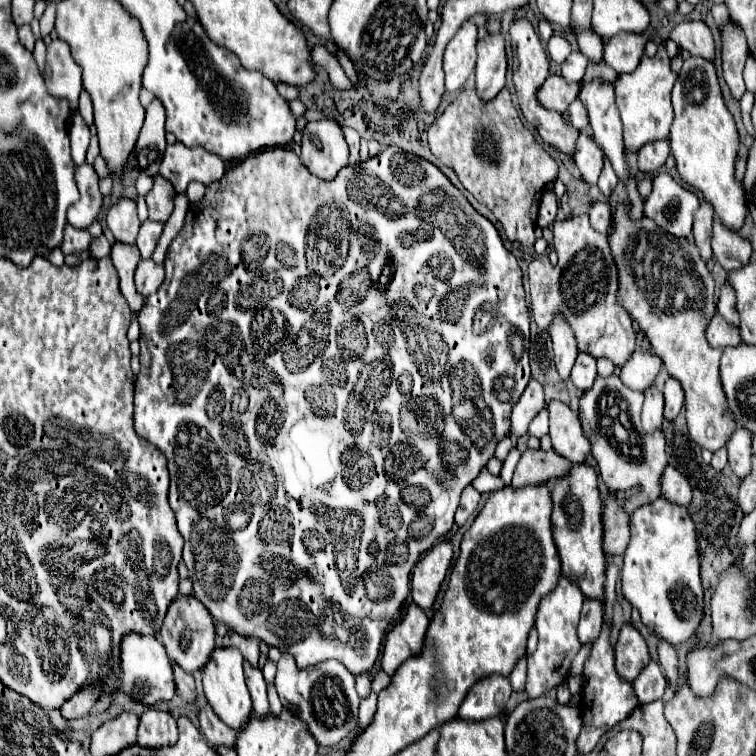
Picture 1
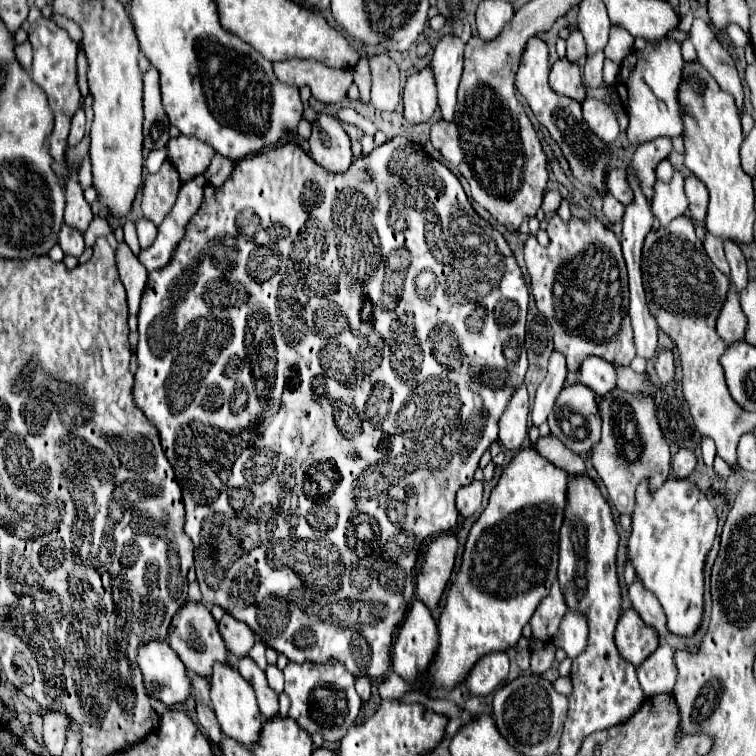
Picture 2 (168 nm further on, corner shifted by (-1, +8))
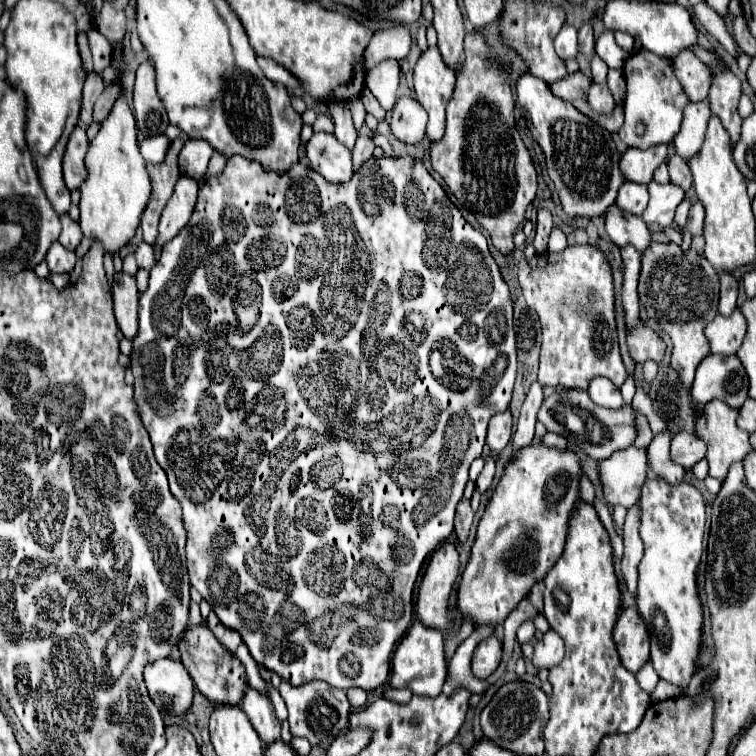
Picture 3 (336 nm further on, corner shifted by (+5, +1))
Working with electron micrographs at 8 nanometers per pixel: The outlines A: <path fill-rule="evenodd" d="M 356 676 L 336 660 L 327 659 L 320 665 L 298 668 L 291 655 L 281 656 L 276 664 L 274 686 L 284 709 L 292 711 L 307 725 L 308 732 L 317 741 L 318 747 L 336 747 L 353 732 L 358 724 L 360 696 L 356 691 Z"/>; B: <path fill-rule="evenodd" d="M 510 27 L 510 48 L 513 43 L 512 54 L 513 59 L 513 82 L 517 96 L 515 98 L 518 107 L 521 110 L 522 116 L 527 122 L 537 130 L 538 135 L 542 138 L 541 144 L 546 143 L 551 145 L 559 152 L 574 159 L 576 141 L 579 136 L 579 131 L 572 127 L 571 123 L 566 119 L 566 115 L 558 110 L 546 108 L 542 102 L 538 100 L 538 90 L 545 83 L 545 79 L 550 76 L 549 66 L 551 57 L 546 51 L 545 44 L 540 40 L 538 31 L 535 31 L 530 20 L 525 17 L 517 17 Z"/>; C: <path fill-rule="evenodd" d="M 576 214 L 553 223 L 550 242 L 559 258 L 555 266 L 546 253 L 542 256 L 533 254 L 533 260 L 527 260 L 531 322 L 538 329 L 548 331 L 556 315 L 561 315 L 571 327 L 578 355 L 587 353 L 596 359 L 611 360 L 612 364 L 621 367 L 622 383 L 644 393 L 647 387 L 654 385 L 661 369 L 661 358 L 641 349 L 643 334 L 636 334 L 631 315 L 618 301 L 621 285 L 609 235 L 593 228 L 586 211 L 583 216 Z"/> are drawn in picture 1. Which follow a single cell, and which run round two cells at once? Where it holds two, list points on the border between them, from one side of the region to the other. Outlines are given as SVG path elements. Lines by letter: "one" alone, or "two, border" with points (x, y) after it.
A: one
B: one
C: two, border (637, 335), (635, 337), (635, 348), (621, 367)

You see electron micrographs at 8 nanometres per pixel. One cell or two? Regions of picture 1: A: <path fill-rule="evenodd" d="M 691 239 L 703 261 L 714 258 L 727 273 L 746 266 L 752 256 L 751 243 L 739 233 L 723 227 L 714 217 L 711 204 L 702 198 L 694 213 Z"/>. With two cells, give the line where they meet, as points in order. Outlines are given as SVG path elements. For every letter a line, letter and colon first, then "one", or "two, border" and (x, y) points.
A: two, border (715, 218), (711, 224), (711, 237), (709, 240), (713, 257)

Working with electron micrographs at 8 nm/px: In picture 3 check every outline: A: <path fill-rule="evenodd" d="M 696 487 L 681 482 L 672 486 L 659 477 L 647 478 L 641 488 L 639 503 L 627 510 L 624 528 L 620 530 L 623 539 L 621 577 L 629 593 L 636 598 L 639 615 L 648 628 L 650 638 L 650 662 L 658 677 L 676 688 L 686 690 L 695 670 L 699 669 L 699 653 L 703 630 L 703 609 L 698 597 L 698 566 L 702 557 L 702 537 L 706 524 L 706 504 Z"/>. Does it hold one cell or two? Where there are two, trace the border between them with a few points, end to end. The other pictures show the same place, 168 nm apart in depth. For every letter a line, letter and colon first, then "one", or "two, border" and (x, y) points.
A: two, border (639, 503), (638, 532), (643, 548), (637, 564), (635, 595)

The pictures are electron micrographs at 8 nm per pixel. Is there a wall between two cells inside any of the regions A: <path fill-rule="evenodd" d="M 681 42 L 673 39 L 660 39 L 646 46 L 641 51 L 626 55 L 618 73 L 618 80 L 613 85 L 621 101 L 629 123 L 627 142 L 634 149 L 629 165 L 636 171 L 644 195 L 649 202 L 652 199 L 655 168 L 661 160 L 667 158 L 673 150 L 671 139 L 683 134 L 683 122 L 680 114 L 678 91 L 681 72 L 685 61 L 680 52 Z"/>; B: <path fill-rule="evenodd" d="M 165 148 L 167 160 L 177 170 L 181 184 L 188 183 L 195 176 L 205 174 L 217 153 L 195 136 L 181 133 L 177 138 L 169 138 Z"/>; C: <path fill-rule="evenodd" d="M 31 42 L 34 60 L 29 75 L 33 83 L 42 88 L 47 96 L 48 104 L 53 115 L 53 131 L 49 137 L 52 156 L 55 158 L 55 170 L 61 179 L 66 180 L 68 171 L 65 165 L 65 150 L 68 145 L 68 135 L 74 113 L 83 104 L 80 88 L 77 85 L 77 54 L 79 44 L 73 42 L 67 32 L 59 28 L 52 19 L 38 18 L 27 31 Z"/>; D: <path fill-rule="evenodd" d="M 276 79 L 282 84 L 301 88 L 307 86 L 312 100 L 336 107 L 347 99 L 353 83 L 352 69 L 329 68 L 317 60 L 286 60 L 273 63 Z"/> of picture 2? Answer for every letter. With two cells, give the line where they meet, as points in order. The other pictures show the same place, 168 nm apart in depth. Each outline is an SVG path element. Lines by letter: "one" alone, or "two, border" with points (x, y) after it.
A: two, border (670, 139), (668, 137), (656, 137), (633, 148)
B: one
C: one
D: one

